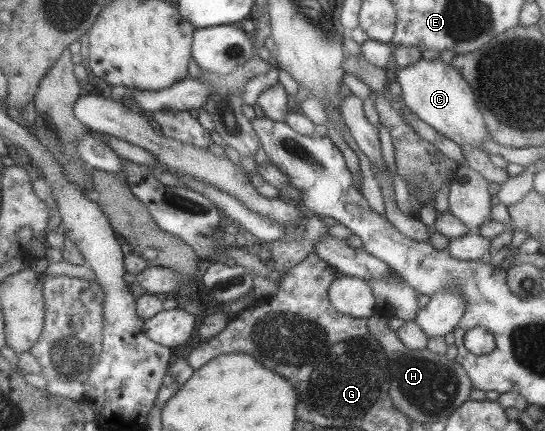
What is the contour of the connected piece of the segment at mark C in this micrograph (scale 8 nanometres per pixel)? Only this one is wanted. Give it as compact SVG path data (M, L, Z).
M421 59L413 65L398 68L392 79L401 85L405 105L421 121L425 121L445 138L459 144L465 150L480 147L489 139L485 118L479 111L474 91L453 65L448 65L441 59Z

